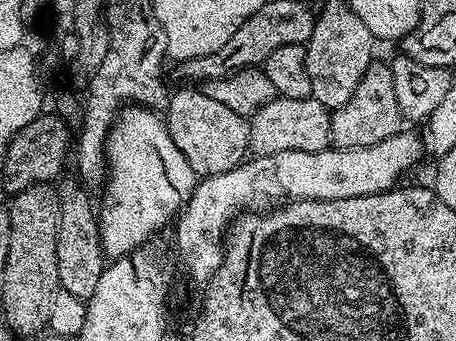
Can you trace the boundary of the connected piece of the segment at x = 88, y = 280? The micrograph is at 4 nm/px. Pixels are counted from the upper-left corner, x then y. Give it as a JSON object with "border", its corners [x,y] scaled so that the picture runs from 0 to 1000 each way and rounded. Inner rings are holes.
{"border":[[[138,519],[125,537],[132,592],[132,651],[125,663],[125,815],[129,842],[158,865],[191,880],[219,821],[232,777],[232,748],[217,686],[217,636],[197,604],[195,563],[169,519]]]}

